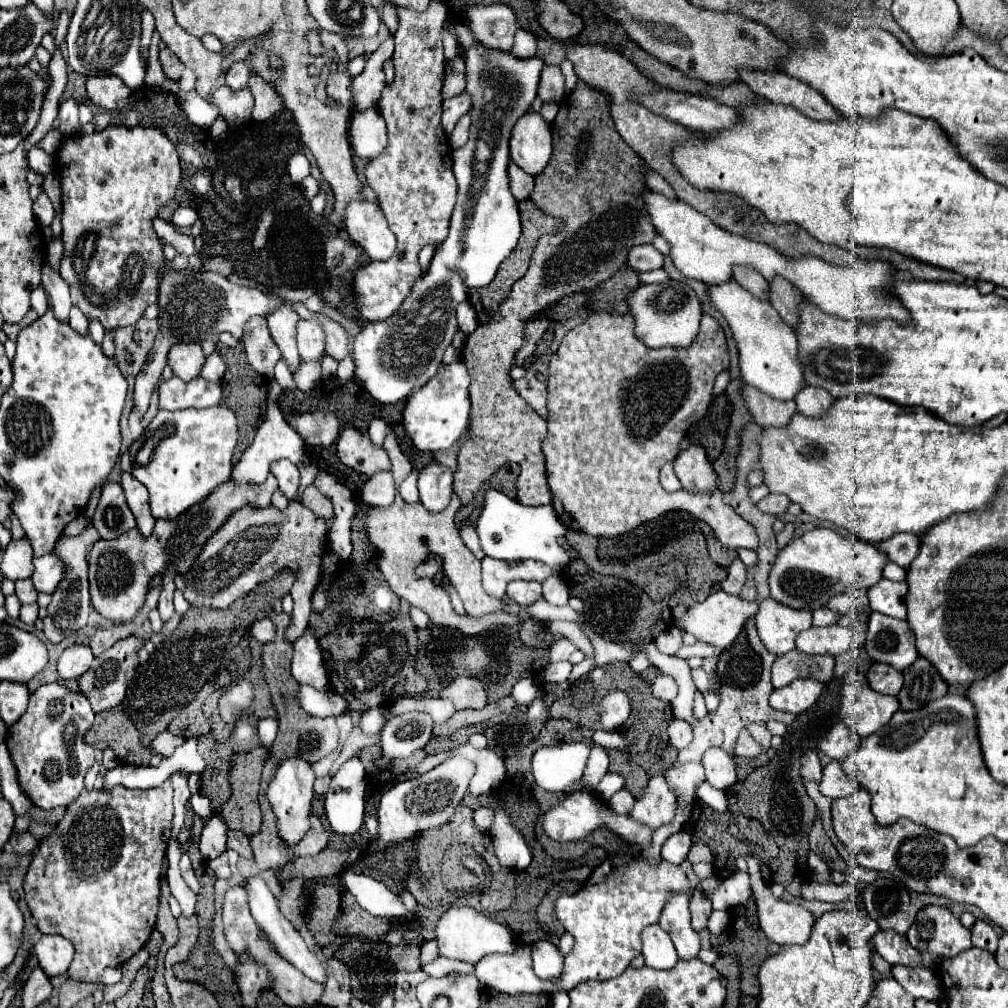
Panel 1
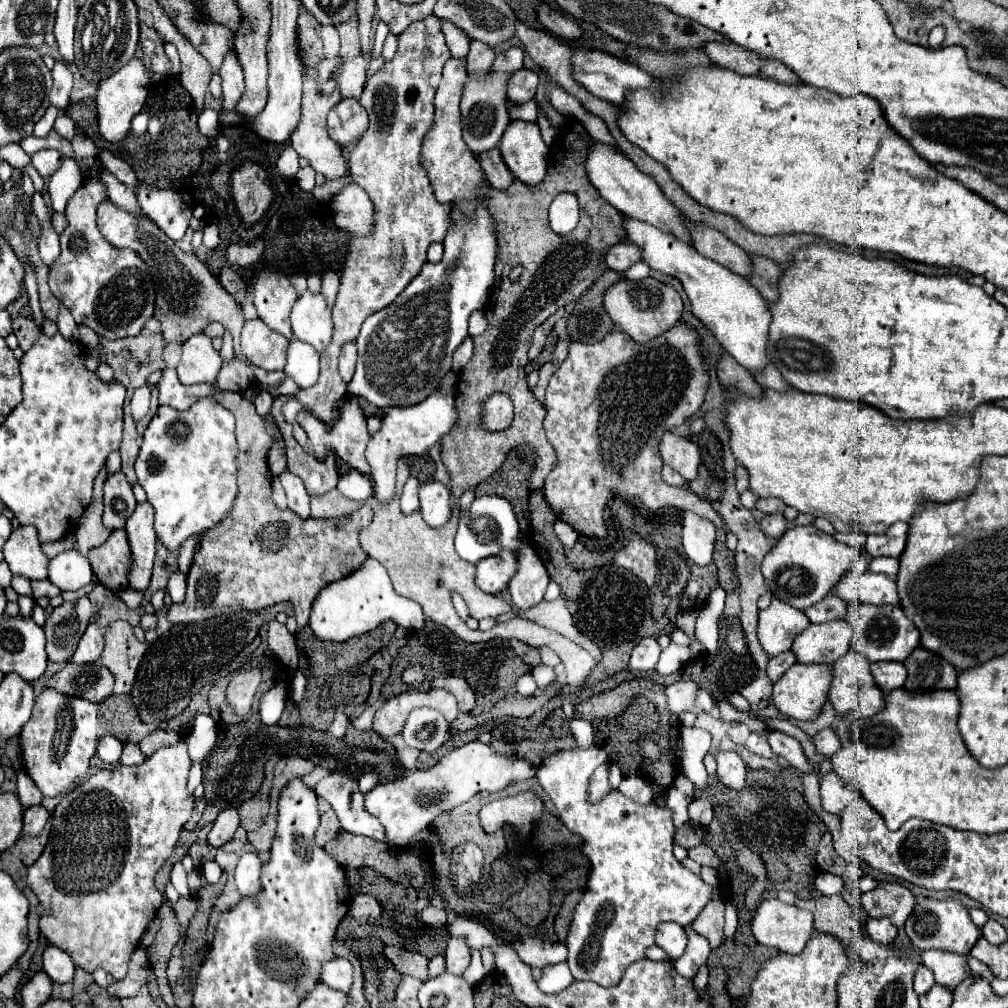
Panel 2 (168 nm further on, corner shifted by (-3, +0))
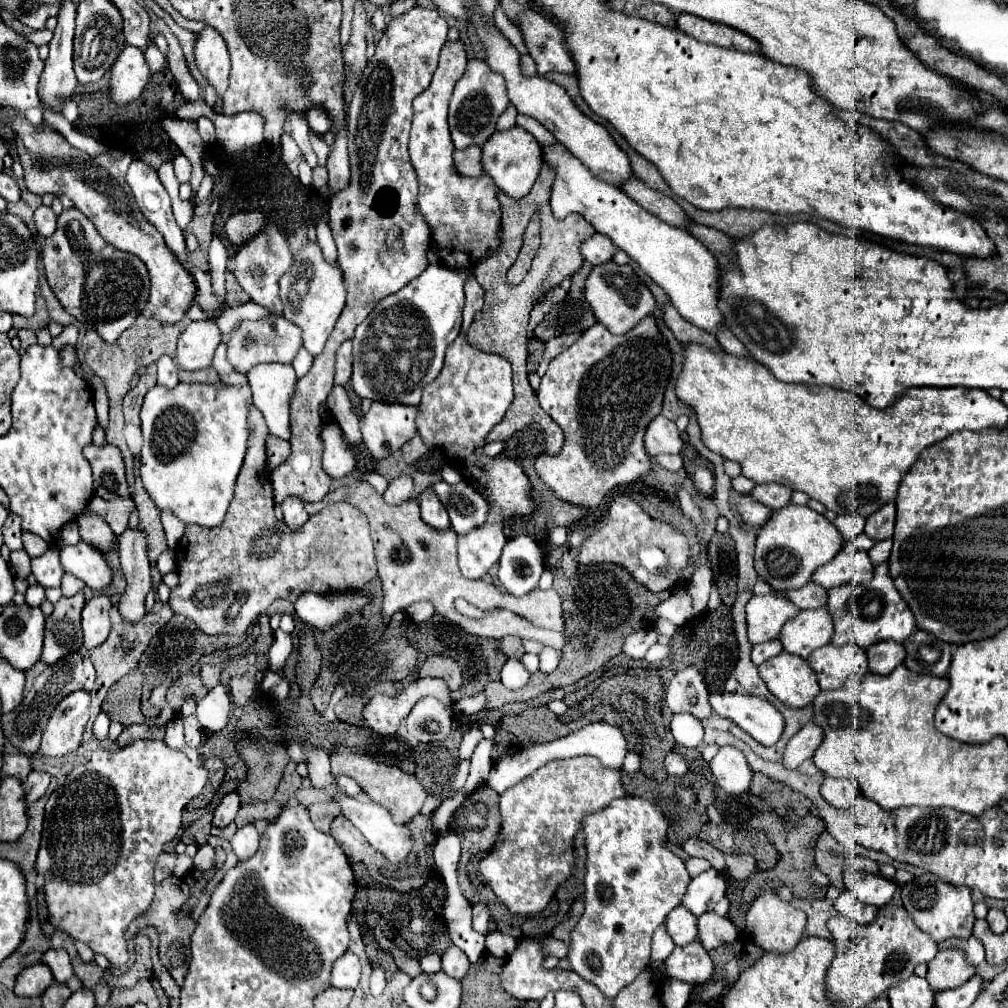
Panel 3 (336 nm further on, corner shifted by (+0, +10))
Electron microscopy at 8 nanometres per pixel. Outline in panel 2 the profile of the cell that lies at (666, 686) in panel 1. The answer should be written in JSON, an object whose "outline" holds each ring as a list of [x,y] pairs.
{"outline":[[[678,681],[674,685],[666,687],[666,695],[668,695],[668,707],[672,713],[680,715],[684,711],[698,711],[696,709],[696,691],[698,685],[694,681]]]}

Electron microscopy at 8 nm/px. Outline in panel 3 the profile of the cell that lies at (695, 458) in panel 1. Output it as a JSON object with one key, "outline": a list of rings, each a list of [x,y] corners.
{"outline":[[[657,415],[645,433],[645,449],[651,457],[657,457],[661,453],[681,453],[685,447],[685,441],[681,437],[681,431],[675,427],[675,421]]]}

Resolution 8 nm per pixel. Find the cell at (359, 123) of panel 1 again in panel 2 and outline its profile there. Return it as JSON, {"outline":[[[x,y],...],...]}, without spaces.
{"outline":[[[342,99],[332,111],[328,113],[328,135],[338,145],[352,145],[356,143],[368,127],[368,113],[356,99]]]}

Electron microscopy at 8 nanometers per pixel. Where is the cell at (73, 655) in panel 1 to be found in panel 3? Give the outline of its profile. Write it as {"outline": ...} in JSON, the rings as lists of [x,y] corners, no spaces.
{"outline":[[[99,595],[87,601],[83,609],[83,647],[85,649],[97,647],[109,637],[109,631],[111,631],[111,623],[107,615],[109,607],[111,607],[111,601],[105,595]]]}

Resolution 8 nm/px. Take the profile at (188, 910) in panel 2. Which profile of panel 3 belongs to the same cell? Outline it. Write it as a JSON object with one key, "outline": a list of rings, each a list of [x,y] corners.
{"outline":[[[169,877],[163,883],[155,885],[155,899],[145,913],[147,923],[159,931],[159,957],[179,987],[183,987],[183,981],[187,975],[185,965],[189,965],[191,961],[191,933],[195,931],[195,921],[191,917],[177,919],[177,911],[183,907],[187,899],[189,899],[189,889],[185,887],[183,879]]]}

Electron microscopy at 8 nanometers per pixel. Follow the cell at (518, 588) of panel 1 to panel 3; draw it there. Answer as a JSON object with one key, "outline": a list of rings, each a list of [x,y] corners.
{"outline":[[[519,535],[509,539],[503,547],[499,559],[499,581],[509,593],[521,597],[537,589],[541,567],[545,569],[539,545],[531,537]]]}

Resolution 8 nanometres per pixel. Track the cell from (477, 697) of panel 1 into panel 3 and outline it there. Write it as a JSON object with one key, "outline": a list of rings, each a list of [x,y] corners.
{"outline":[[[429,657],[421,671],[419,671],[419,677],[441,677],[445,679],[445,683],[451,687],[451,691],[457,691],[461,689],[461,683],[463,683],[463,677],[461,677],[461,669],[459,665],[449,659],[449,657]]]}

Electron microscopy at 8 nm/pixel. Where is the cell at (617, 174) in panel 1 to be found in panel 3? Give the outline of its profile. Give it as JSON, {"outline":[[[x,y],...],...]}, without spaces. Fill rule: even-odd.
{"outline":[[[545,163],[539,177],[537,177],[537,181],[535,181],[535,185],[533,185],[533,189],[525,197],[513,199],[513,197],[507,197],[503,191],[497,191],[497,199],[501,203],[501,245],[493,253],[487,253],[475,265],[477,281],[485,289],[485,305],[483,305],[483,311],[481,311],[483,313],[481,321],[473,321],[473,325],[467,333],[467,339],[475,349],[485,351],[485,353],[495,353],[495,355],[507,359],[513,367],[515,399],[509,407],[509,413],[505,413],[503,421],[491,429],[491,433],[485,437],[485,441],[487,443],[505,441],[517,429],[521,429],[521,425],[539,423],[547,431],[547,453],[557,455],[557,453],[561,453],[561,447],[563,447],[563,431],[539,407],[537,395],[531,389],[529,379],[527,379],[527,369],[525,369],[525,361],[527,361],[527,321],[529,321],[529,313],[531,313],[533,305],[545,297],[545,291],[553,289],[555,285],[561,285],[561,281],[567,275],[573,275],[583,265],[581,243],[587,237],[595,235],[595,229],[593,229],[591,223],[587,223],[577,213],[573,213],[573,215],[569,215],[561,221],[551,217],[549,197],[551,197],[553,179],[555,179],[555,171],[551,169],[551,165]],[[533,211],[539,215],[539,221],[541,221],[541,245],[537,249],[537,255],[533,257],[533,263],[531,263],[531,269],[529,269],[527,277],[519,285],[509,285],[505,281],[505,271],[517,259],[517,253],[519,253],[521,243],[523,243],[525,227],[527,227],[529,219],[533,217]]]}

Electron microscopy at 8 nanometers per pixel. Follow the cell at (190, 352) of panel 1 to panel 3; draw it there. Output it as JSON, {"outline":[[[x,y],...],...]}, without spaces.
{"outline":[[[191,321],[179,335],[175,363],[187,371],[207,369],[219,343],[221,331],[213,321]]]}

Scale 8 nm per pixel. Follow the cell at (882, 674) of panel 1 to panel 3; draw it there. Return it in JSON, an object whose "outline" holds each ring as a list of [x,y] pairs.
{"outline":[[[881,641],[877,645],[871,645],[867,649],[869,657],[869,671],[877,675],[887,675],[895,667],[899,667],[905,659],[903,645],[897,645],[895,641]]]}

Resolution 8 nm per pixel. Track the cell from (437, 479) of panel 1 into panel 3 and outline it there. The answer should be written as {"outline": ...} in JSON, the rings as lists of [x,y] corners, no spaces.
{"outline":[[[425,489],[419,495],[419,507],[421,507],[421,519],[435,527],[435,529],[447,529],[449,527],[449,517],[447,509],[439,501],[439,497],[433,493],[433,489]]]}

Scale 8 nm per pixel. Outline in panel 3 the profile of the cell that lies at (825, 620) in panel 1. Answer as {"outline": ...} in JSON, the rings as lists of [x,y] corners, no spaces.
{"outline":[[[809,583],[797,591],[787,591],[787,597],[799,609],[819,609],[827,605],[827,591],[817,583]]]}

